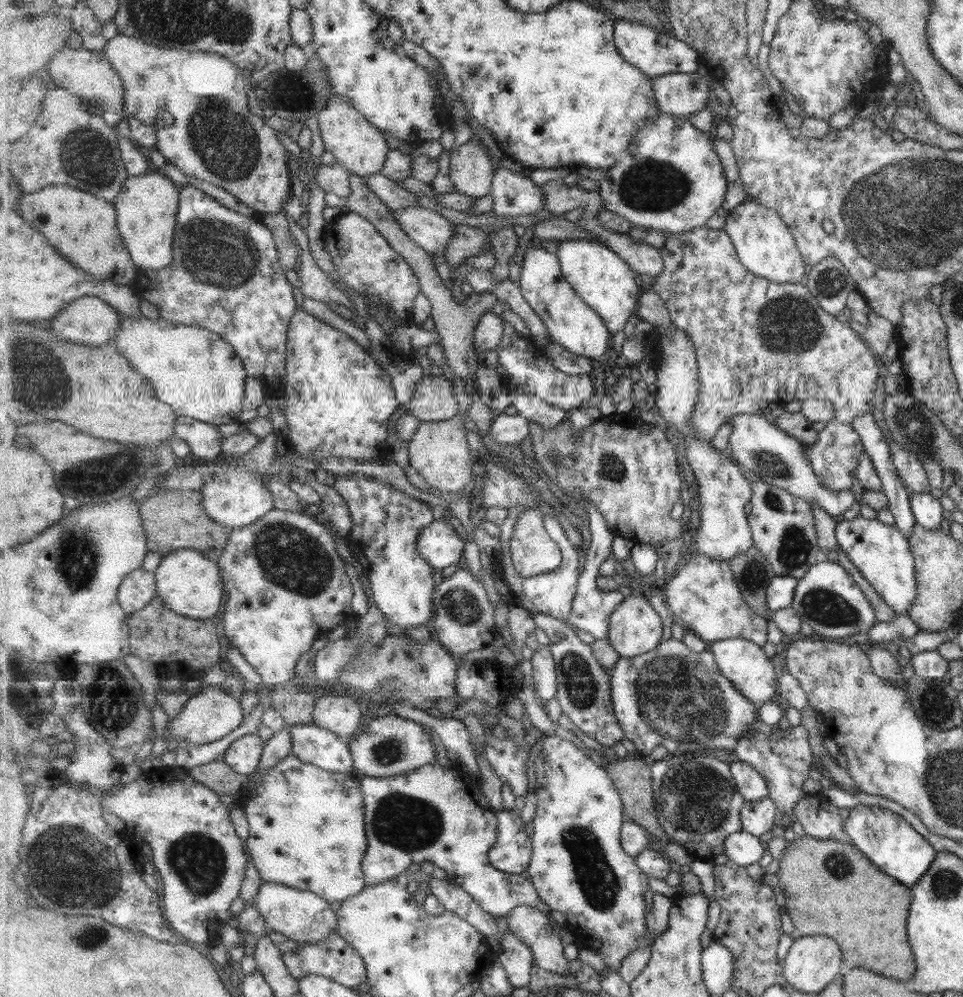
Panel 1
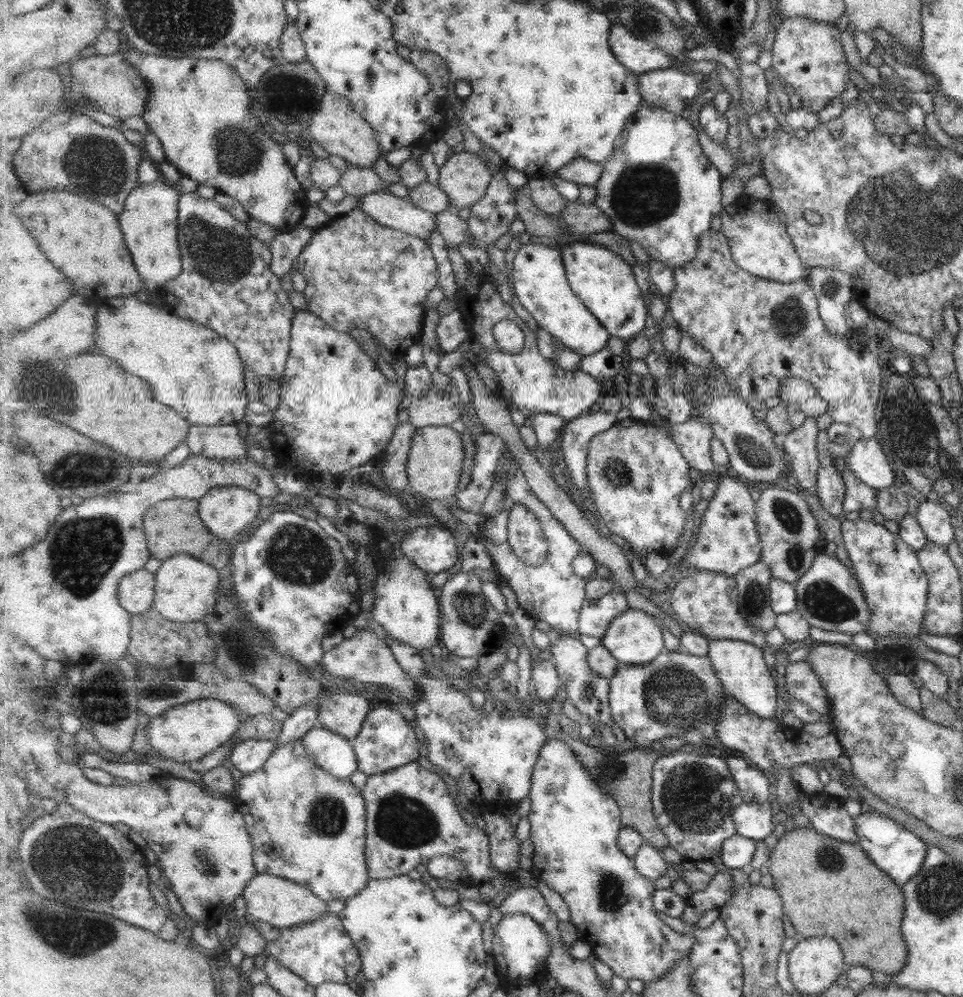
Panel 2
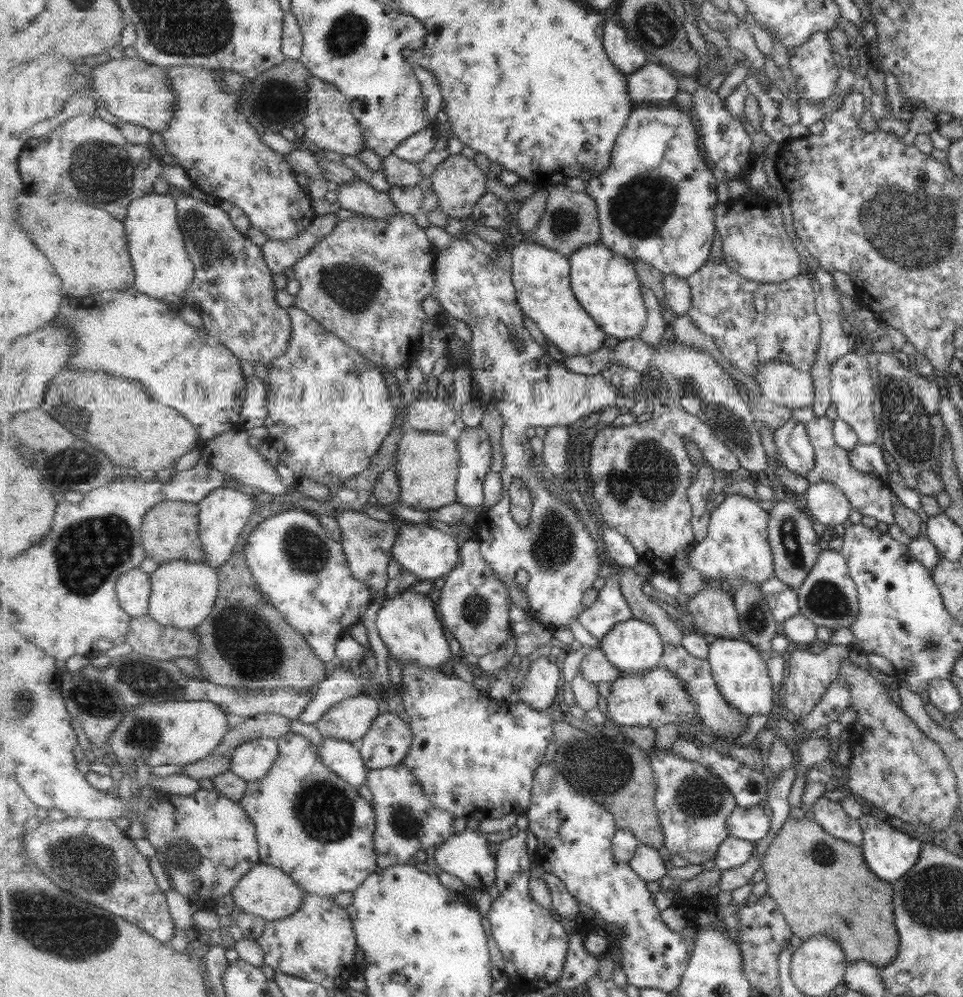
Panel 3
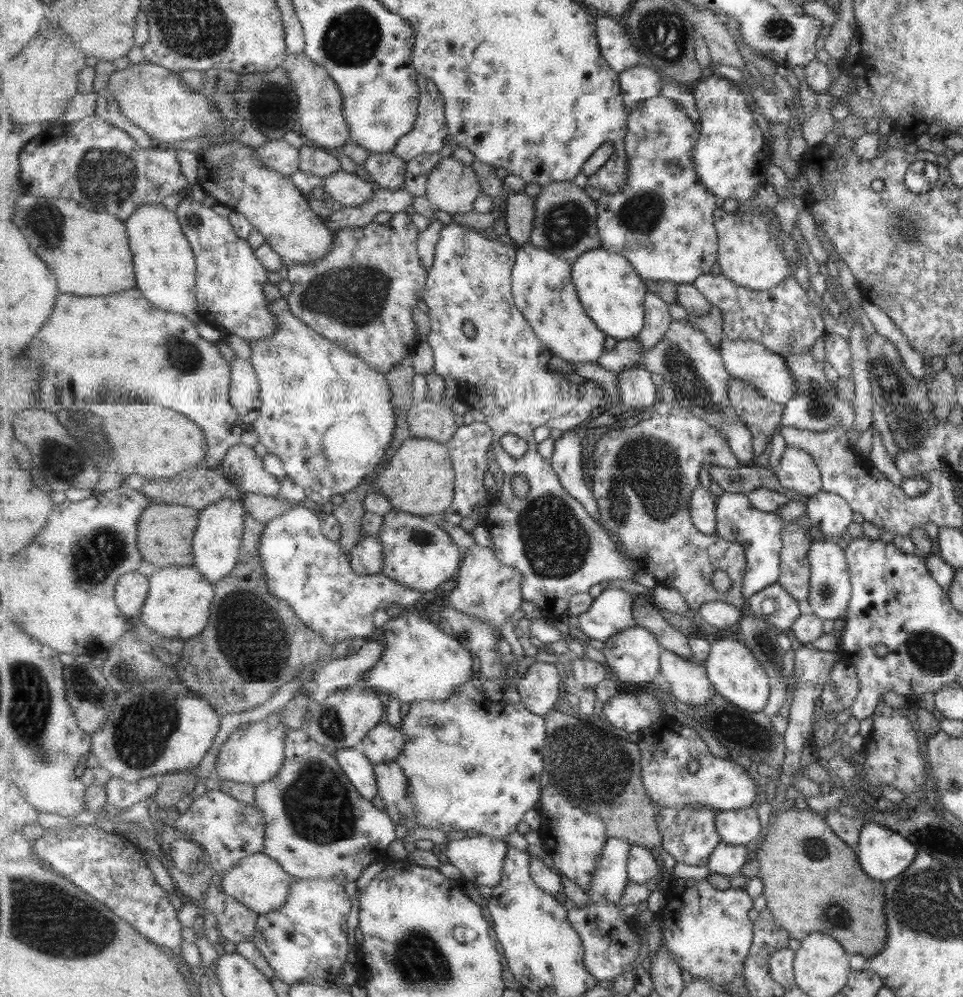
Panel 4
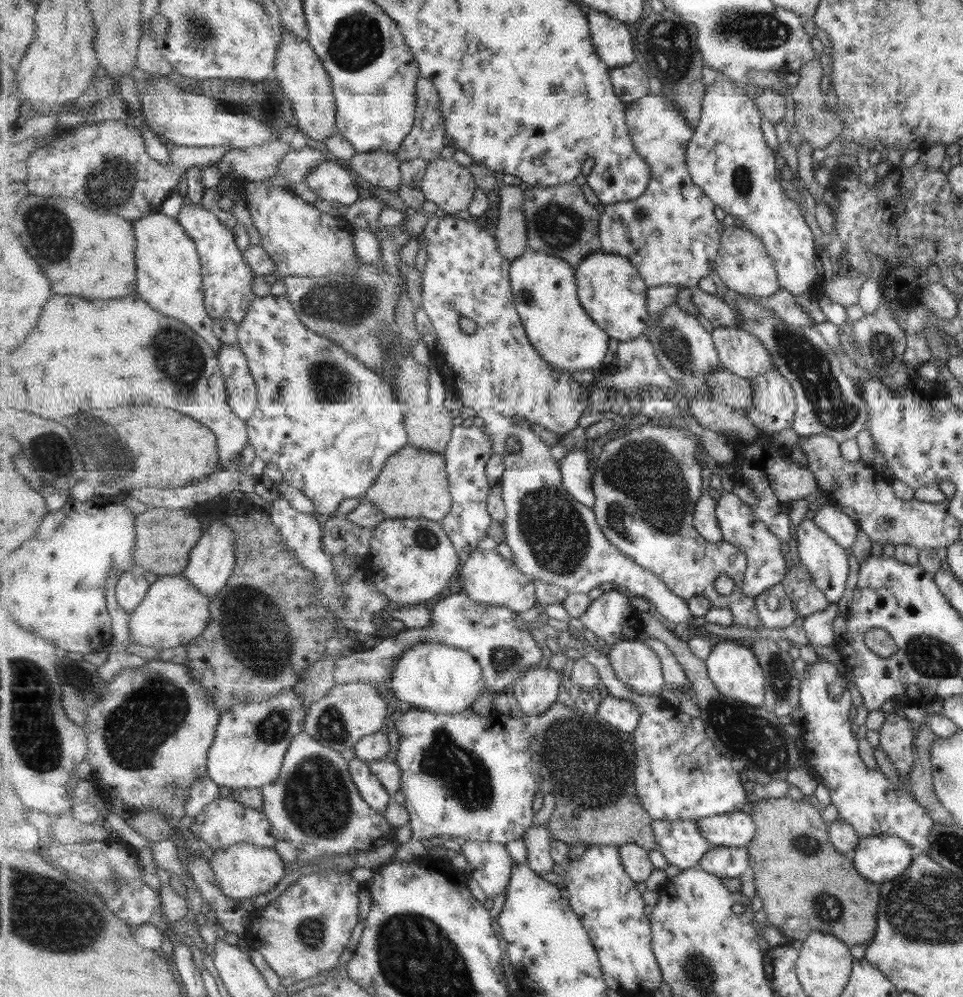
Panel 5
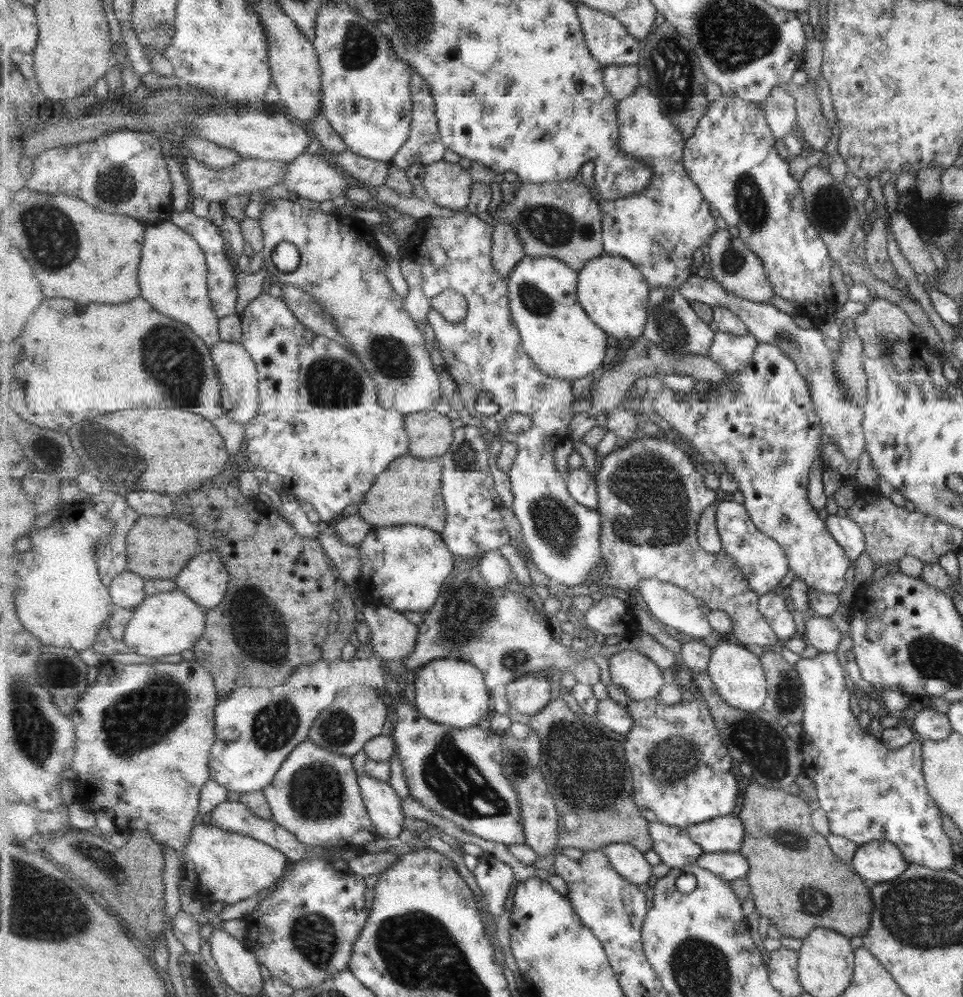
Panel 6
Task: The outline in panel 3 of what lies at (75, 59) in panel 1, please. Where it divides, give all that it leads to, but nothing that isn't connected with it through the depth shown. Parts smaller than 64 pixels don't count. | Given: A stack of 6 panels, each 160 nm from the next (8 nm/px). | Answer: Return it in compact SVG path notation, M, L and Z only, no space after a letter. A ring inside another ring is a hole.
M139 55L121 60L113 59L105 64L91 68L93 90L120 120L127 120L145 126L152 132L162 132L175 116L176 92L166 69L151 64Z

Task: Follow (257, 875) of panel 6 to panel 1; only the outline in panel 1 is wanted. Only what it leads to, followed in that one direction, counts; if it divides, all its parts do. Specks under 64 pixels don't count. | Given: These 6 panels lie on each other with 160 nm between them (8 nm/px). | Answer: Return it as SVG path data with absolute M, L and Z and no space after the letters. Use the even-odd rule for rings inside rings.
M273 882L263 883L252 904L261 911L272 930L300 944L306 942L317 944L320 940L327 940L332 934L338 932L339 912L329 906L330 902L327 902L327 899L308 890L299 890Z

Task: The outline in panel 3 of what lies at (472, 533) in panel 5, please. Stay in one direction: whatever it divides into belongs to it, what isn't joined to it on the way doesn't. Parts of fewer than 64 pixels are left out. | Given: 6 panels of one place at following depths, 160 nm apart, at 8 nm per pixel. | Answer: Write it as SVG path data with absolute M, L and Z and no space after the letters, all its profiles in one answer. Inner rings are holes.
M465 426L456 439L460 452L458 502L467 507L484 504L484 482L491 472L493 444L481 427Z

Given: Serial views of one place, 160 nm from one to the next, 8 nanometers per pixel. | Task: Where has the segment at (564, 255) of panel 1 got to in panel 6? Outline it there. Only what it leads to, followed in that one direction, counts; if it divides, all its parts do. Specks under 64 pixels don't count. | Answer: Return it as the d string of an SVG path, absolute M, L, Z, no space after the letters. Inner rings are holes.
M604 254L591 260L578 274L578 299L587 315L602 330L618 340L636 340L644 336L650 316L648 308L652 289L642 271L631 260Z

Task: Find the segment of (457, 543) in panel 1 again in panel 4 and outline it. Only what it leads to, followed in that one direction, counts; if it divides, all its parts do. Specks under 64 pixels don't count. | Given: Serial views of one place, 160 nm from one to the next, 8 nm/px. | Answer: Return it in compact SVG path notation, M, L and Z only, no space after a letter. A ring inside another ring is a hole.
M392 508L384 517L382 528L378 534L384 550L384 572L392 581L399 582L400 585L408 586L419 592L431 592L440 587L448 586L448 578L451 578L461 564L461 554L459 546L451 540L451 536L440 528L433 519L428 516L414 515L407 511L400 511Z

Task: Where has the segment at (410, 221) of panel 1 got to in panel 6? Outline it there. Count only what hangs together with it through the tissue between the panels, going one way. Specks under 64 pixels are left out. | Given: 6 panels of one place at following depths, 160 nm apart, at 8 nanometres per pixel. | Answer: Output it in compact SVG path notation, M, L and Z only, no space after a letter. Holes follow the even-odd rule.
M303 152L288 163L282 184L296 196L325 202L345 197L347 180L329 158Z

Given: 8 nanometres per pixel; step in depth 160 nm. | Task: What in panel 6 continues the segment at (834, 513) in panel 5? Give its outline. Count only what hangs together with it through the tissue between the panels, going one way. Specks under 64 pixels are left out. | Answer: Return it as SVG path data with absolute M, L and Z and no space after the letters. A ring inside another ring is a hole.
M825 514L824 521L827 531L834 536L834 540L846 553L846 557L854 561L864 552L864 535L850 518L836 514Z

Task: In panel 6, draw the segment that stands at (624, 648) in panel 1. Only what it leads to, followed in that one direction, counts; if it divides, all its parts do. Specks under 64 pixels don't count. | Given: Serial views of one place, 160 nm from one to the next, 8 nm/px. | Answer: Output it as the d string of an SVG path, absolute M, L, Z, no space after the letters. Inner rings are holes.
M624 650L609 658L609 672L611 683L622 686L627 694L640 701L659 697L659 690L665 684L663 671L656 662L653 662L646 654L636 650Z

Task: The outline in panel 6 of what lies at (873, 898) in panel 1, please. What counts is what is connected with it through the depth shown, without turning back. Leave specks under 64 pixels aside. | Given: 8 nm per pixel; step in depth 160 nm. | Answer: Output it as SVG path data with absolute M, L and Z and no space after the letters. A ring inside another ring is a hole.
M755 782L745 789L743 807L738 814L746 826L746 838L740 852L750 863L747 878L752 888L755 910L777 925L785 937L802 939L814 928L838 931L847 938L861 937L867 930L872 911L869 884L854 874L850 866L839 862L826 838L809 824L812 814L807 804L803 804L804 801L801 795L791 796L787 789L769 788Z

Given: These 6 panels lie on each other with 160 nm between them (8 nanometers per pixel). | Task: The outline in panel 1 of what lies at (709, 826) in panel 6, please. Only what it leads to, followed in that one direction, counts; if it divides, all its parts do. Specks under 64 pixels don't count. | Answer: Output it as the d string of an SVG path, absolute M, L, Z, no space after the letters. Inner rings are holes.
M770 797L759 801L745 801L742 809L743 831L763 836L767 834L777 818L777 806Z

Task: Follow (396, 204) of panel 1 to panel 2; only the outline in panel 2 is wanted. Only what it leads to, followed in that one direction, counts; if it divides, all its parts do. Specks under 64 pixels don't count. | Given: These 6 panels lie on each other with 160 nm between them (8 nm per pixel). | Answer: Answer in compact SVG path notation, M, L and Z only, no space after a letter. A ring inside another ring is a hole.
M350 165L342 173L340 186L345 193L358 197L389 191L388 183L373 168L353 167Z

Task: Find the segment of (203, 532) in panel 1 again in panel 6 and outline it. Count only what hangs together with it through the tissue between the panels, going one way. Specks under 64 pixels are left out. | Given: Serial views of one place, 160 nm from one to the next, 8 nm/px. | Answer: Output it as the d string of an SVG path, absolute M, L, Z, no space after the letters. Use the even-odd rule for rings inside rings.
M174 514L167 516L140 515L127 536L128 568L145 580L151 578L175 581L186 564L202 551L196 528Z

